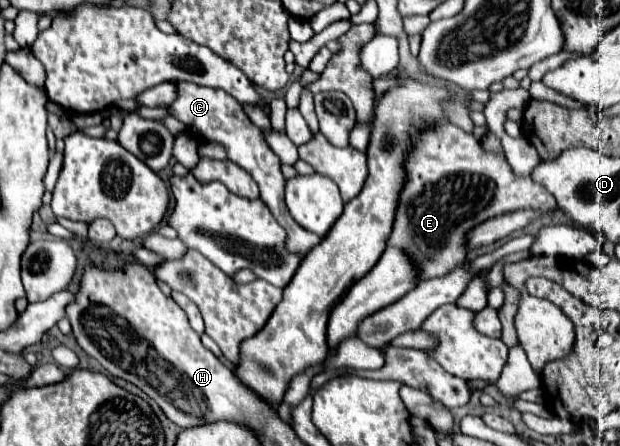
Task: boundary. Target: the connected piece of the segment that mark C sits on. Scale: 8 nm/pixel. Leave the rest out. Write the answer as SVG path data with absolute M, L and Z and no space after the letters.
M179 81L179 97L177 101L171 105L173 109L173 117L183 121L187 125L187 131L191 135L201 137L203 141L217 141L221 145L225 145L227 149L227 157L229 161L237 163L239 167L243 167L247 173L251 173L251 177L255 179L255 183L259 185L259 195L263 199L263 203L271 209L273 217L283 225L283 229L287 231L287 239L285 239L285 247L291 253L297 255L305 255L311 247L315 247L321 237L317 237L315 233L301 229L301 225L297 225L291 215L289 209L285 205L285 197L283 197L283 189L285 189L285 177L281 173L281 163L279 157L267 147L267 143L261 137L259 127L255 127L249 117L245 115L243 107L239 105L239 101L235 97L229 97L229 93L221 91L221 89L211 89L211 87L201 87L201 85L193 85L193 83L183 83Z

